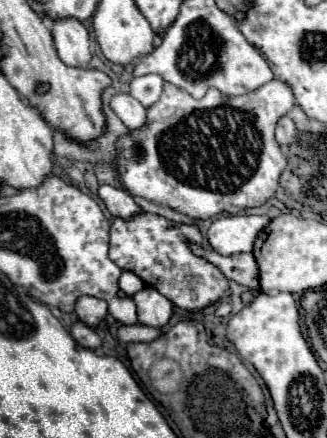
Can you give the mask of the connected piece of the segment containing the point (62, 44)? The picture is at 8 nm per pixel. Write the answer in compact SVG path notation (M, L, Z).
M70 18L62 22L52 22L54 44L60 60L72 68L84 68L92 60L90 36L82 22Z

